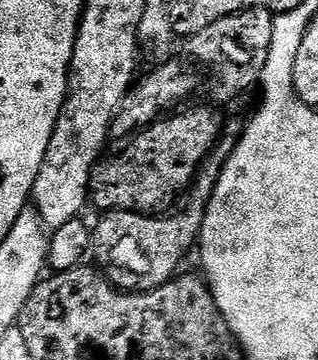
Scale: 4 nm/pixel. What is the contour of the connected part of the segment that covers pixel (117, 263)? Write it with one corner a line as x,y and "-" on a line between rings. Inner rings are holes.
232,118
229,122
227,119
223,123
220,139
201,162
200,169
192,180
190,193
183,199
185,202
180,214
153,216
135,214
133,210
109,210
101,217
104,219
96,227
91,227
90,246
93,251
100,250
99,269
116,289
125,292
147,292
157,290
162,284
177,277
181,269
180,261
187,256
191,246
193,249
197,245
208,201
212,199
224,163
236,151
241,133
242,122
238,119

